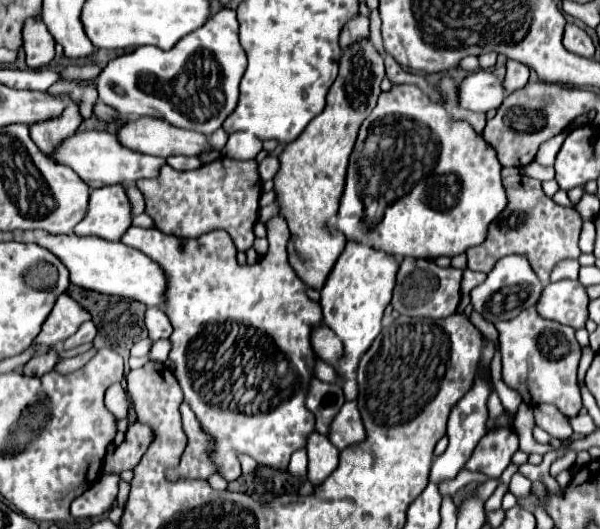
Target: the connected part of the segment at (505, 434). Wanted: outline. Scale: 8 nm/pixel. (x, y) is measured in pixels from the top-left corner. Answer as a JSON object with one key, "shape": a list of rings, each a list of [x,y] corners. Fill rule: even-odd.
{"shape":[[[496,428],[490,430],[482,442],[474,448],[474,454],[466,460],[464,470],[482,472],[488,478],[500,478],[500,474],[510,464],[510,458],[518,450],[518,434],[514,428]]]}

